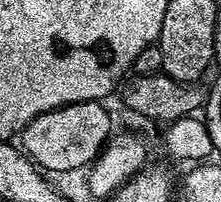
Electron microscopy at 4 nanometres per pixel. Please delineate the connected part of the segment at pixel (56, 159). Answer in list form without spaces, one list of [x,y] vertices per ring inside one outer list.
[[[85,102],[41,114],[21,133],[21,148],[44,173],[79,172],[82,168],[83,172],[99,159],[112,136],[113,129],[102,103]]]

